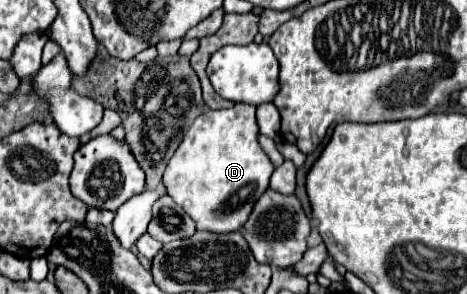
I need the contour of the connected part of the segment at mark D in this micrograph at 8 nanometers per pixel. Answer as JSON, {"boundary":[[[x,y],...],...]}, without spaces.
{"boundary":[[[235,103],[231,109],[209,109],[193,121],[167,163],[163,183],[173,201],[197,223],[197,229],[229,233],[245,223],[253,203],[267,191],[273,169],[259,145],[255,107]]]}

